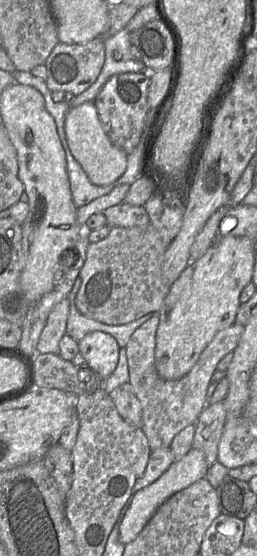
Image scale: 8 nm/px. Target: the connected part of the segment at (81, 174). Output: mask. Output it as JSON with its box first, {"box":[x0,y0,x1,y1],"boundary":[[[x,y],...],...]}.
{"box":[65,148,115,209],"boundary":[[[65,148],[65,155],[72,200],[77,209],[109,194],[115,188],[115,182],[106,186],[94,185],[74,158],[70,148]]]}

